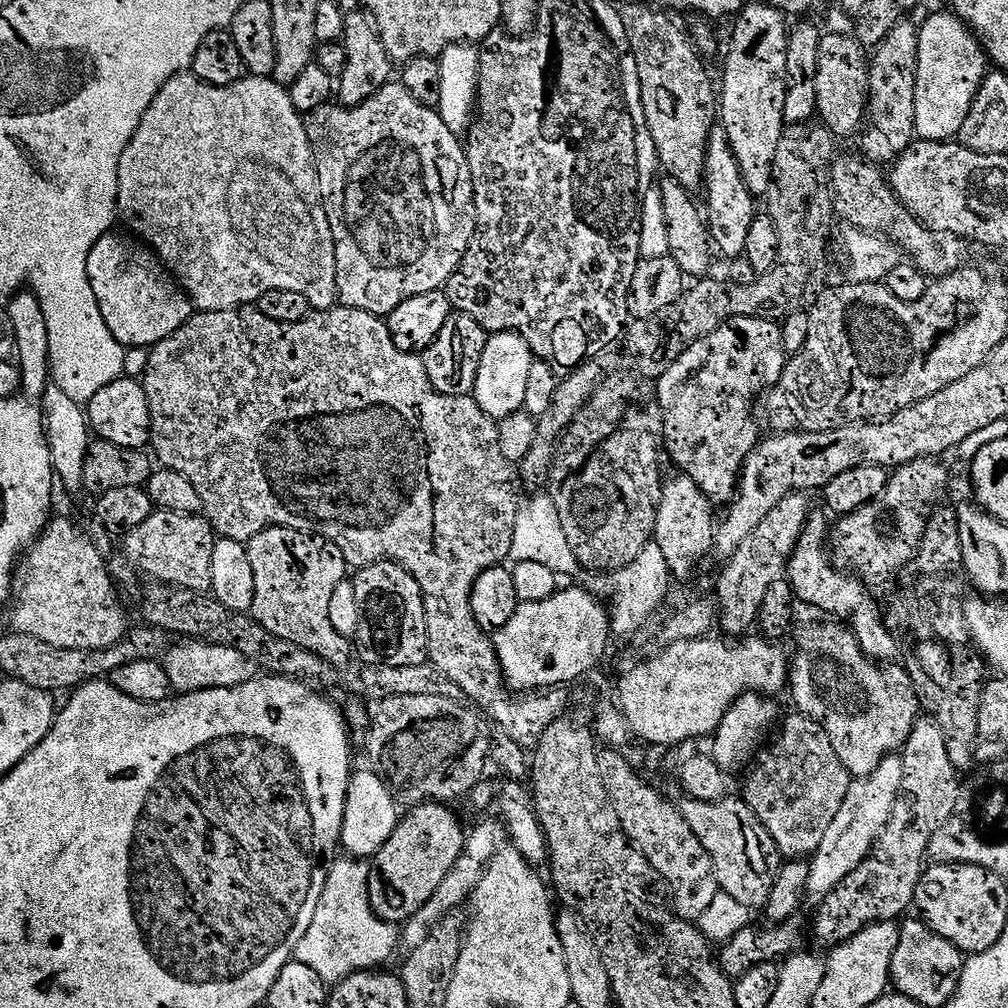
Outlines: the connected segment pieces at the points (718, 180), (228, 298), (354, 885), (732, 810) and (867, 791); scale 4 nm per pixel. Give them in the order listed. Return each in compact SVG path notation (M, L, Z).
M713 127L708 139L708 153L704 163L704 183L702 193L708 203L706 207L706 223L709 239L712 241L715 251L724 255L725 261L739 260L746 250L746 237L750 235L750 226L756 219L754 213L755 199L747 186L745 186L742 174L738 170L738 162L732 153L732 147L728 142L728 136L723 128Z
M181 74L165 82L144 117L140 119L134 138L130 138L118 162L116 210L119 219L128 223L127 231L150 245L161 264L187 292L197 313L240 310L245 306L255 305L267 292L274 290L290 290L294 294L302 294L302 298L309 300L316 310L337 307L336 243L320 199L316 162L312 159L312 147L304 129L304 121L305 117L294 106L289 89L269 77L249 75L236 84L219 88L202 82L191 74Z
M340 858L329 867L326 886L322 890L322 898L318 902L318 910L314 910L314 922L310 922L310 930L298 942L294 953L295 959L301 964L310 966L320 975L325 985L335 986L341 980L352 977L356 972L376 968L384 964L392 956L396 944L398 948L397 925L387 924L372 910L372 903L368 897L370 883L370 868L367 863L354 858Z
M725 798L719 802L701 804L692 802L689 803L688 809L683 809L682 815L700 840L705 853L709 857L712 855L716 884L727 896L734 898L734 902L742 902L742 906L749 910L762 910L770 898L770 889L776 881L777 869L768 865L768 856L764 853L765 841L751 808L743 799L732 799Z
M889 758L881 762L872 776L857 779L849 787L842 808L838 810L838 814L834 814L830 830L826 830L818 850L811 857L810 867L807 869L809 897L823 898L830 895L867 858L882 830L888 825L903 781L903 759Z

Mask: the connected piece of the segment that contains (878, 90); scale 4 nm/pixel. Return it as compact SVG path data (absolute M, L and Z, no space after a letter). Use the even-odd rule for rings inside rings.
M905 22L894 26L890 34L874 49L868 66L868 133L860 140L863 159L876 166L897 161L916 136L914 120L914 86L918 78L917 25ZM872 120L872 125L871 124Z

